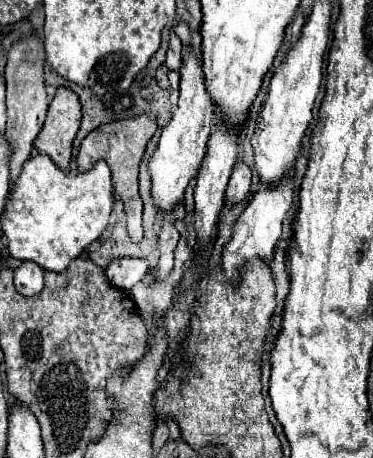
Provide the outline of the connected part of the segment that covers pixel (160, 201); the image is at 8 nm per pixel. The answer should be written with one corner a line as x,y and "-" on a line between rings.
196,45
184,47
180,73
180,99
178,107
172,113
170,121
162,129
162,137
158,141
158,149
150,159
150,177
152,177
152,197
156,207
164,217
172,219
172,207
184,199
184,189
190,179
198,173
202,159
206,155
206,143
216,123
216,109
212,109
212,97
206,93
204,73
202,73
202,53

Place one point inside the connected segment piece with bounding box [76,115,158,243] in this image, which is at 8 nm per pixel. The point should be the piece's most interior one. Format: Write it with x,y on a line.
121,144

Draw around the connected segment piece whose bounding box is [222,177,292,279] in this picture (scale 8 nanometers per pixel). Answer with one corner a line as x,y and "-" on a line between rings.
288,177
288,181
280,181
280,185
276,185
276,189
264,189
264,185
258,187
258,191
250,197
242,215
236,219
236,223
232,227
232,237
224,245
224,251
222,251
222,265
224,265
228,279
236,279
240,273
240,265
254,257
260,257
262,261
270,263
270,259
274,255
274,247
282,235
284,215
290,209
290,205
292,205
290,177

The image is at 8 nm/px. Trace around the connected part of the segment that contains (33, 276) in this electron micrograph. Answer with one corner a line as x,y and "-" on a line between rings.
34,261
22,263
14,271
14,287
24,297
32,297
32,295
40,293
44,287
44,269
40,265
36,265

